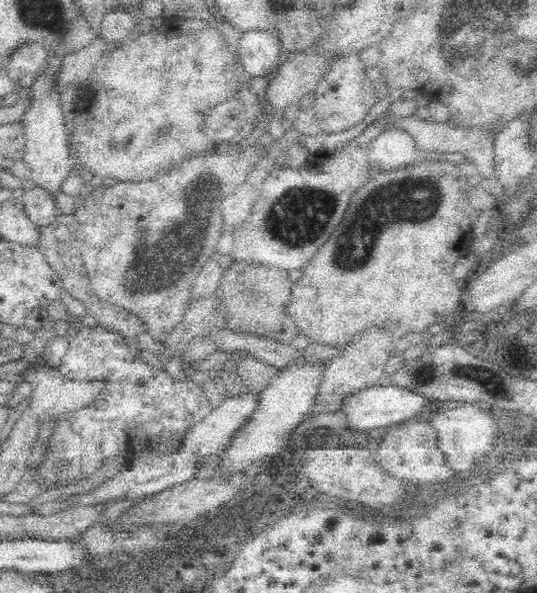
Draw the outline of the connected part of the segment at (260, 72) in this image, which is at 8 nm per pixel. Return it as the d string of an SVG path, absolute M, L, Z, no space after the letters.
M251 30L241 35L235 51L238 51L240 63L252 78L266 75L280 56L281 49L280 38L276 32Z

